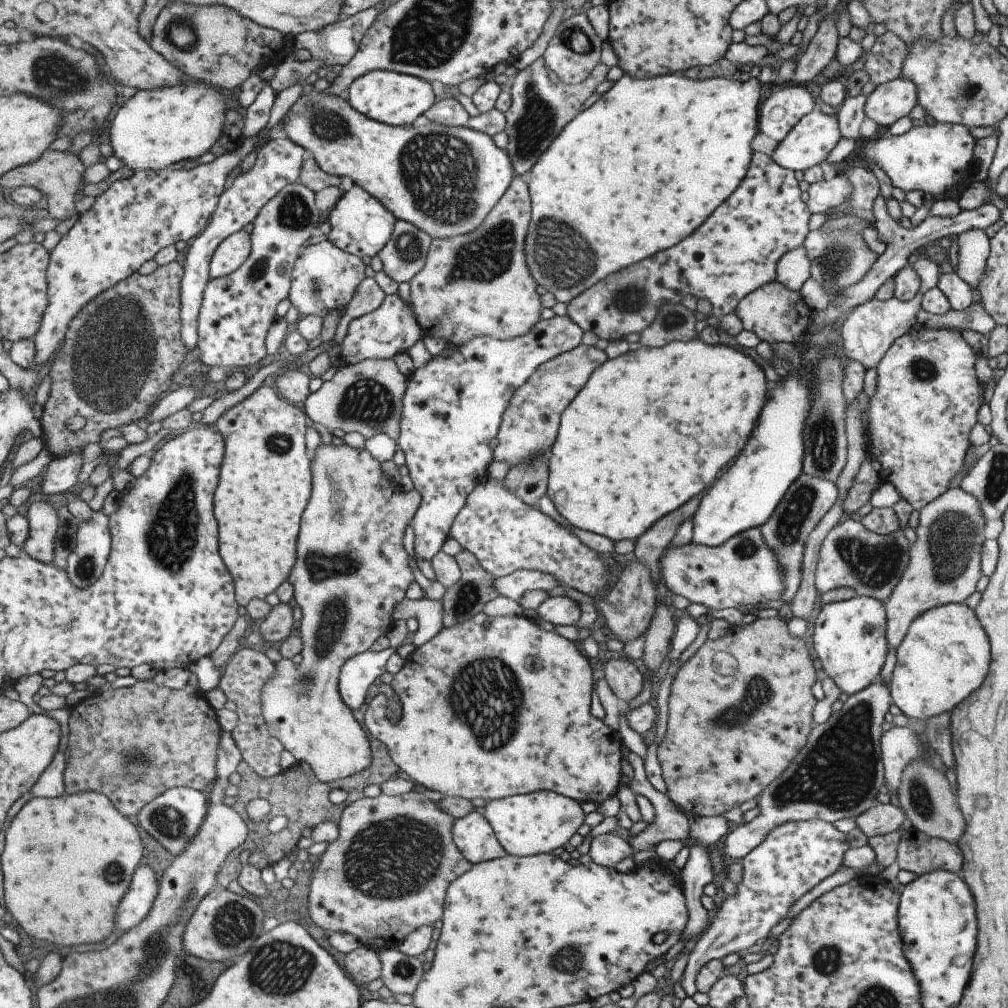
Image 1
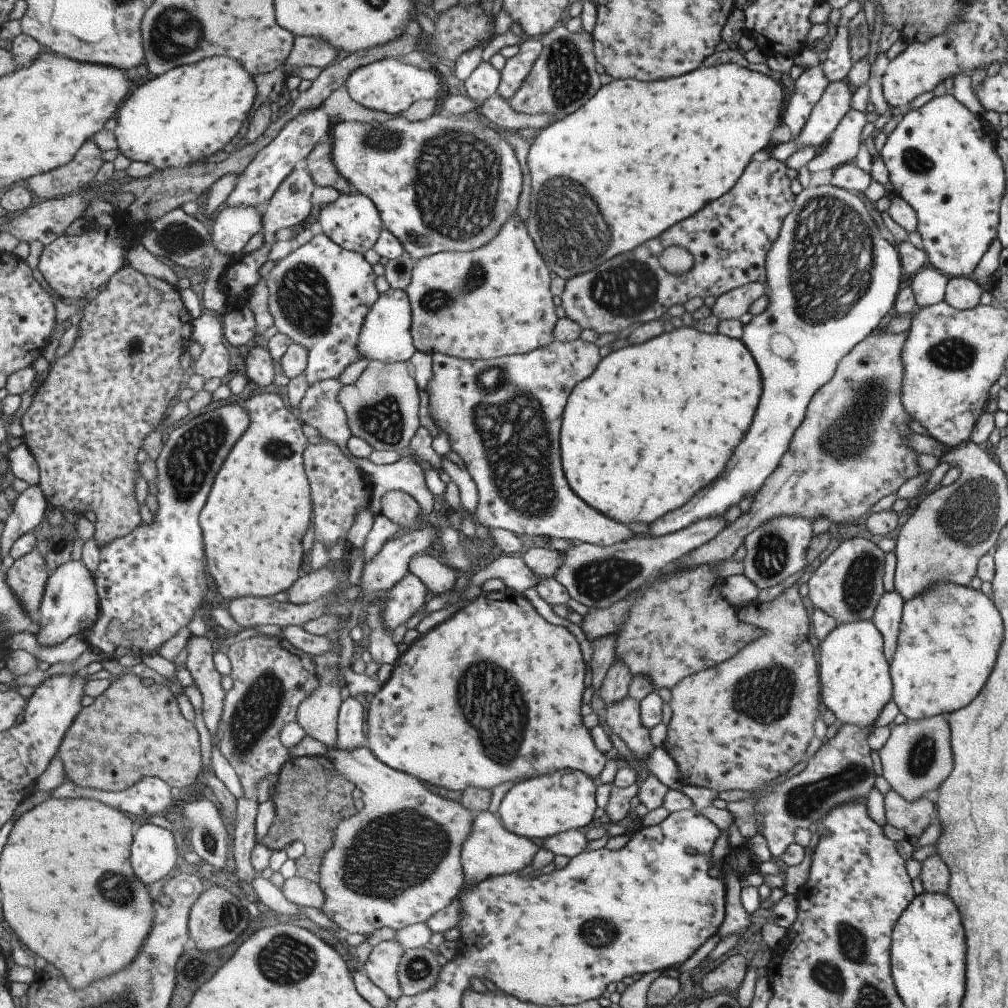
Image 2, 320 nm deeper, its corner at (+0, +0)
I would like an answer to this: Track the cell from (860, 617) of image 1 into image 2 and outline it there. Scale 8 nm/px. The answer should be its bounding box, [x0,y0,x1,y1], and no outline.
[815,620,892,727]

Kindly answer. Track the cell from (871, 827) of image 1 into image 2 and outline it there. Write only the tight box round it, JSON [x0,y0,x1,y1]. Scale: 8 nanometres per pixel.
[883,790,935,838]

